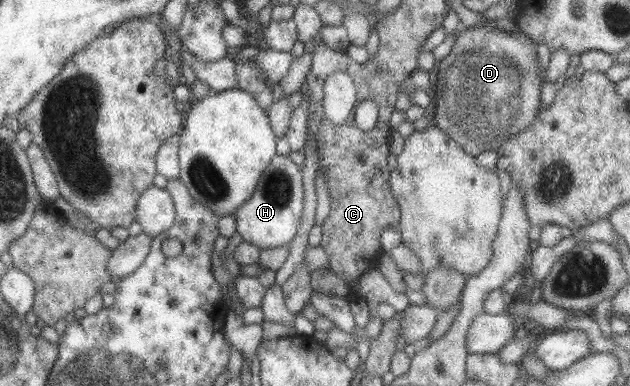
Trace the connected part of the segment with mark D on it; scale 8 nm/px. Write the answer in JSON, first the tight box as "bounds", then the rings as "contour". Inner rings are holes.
{"bounds":[431,26,541,156],"contour":[[[492,26],[461,28],[451,54],[438,60],[438,81],[431,89],[436,106],[436,126],[455,140],[466,152],[476,156],[488,149],[498,151],[499,146],[515,134],[530,126],[541,108],[541,86],[536,44],[522,32],[506,33]]]}

